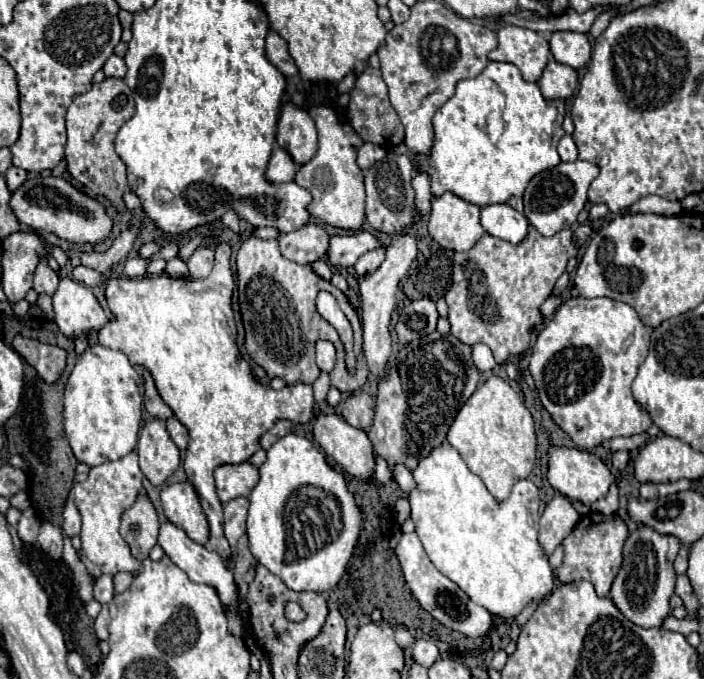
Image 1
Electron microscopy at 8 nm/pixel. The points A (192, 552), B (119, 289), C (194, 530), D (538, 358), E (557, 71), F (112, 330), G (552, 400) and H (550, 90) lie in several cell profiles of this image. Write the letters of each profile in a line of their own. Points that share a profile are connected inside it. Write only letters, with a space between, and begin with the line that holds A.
A
B F
C
D G
E H

